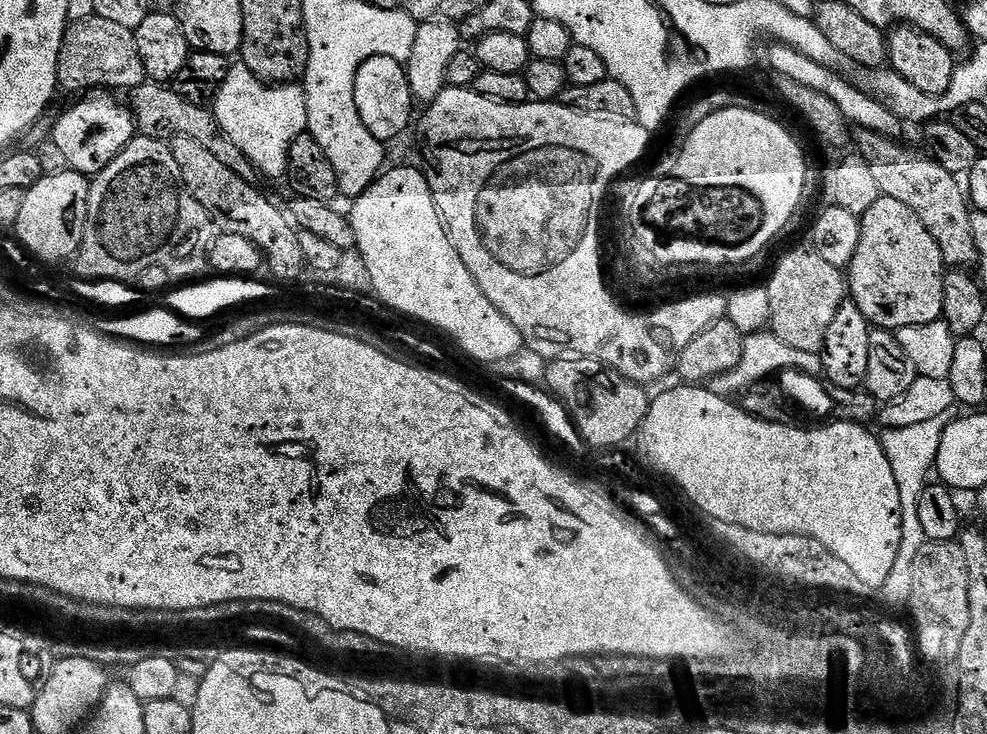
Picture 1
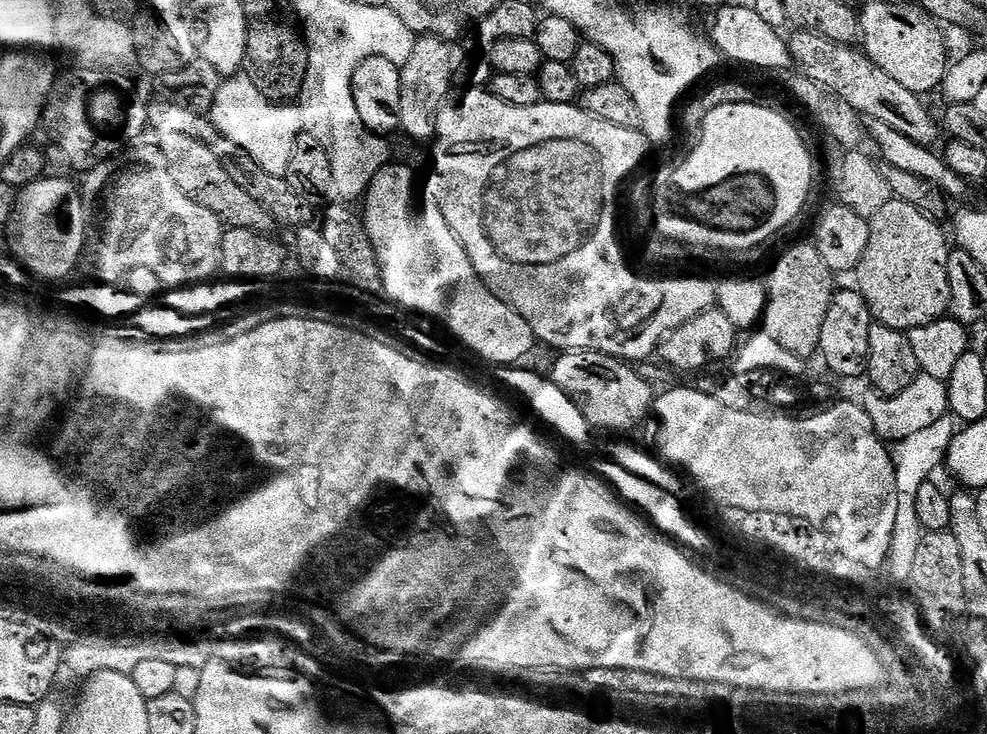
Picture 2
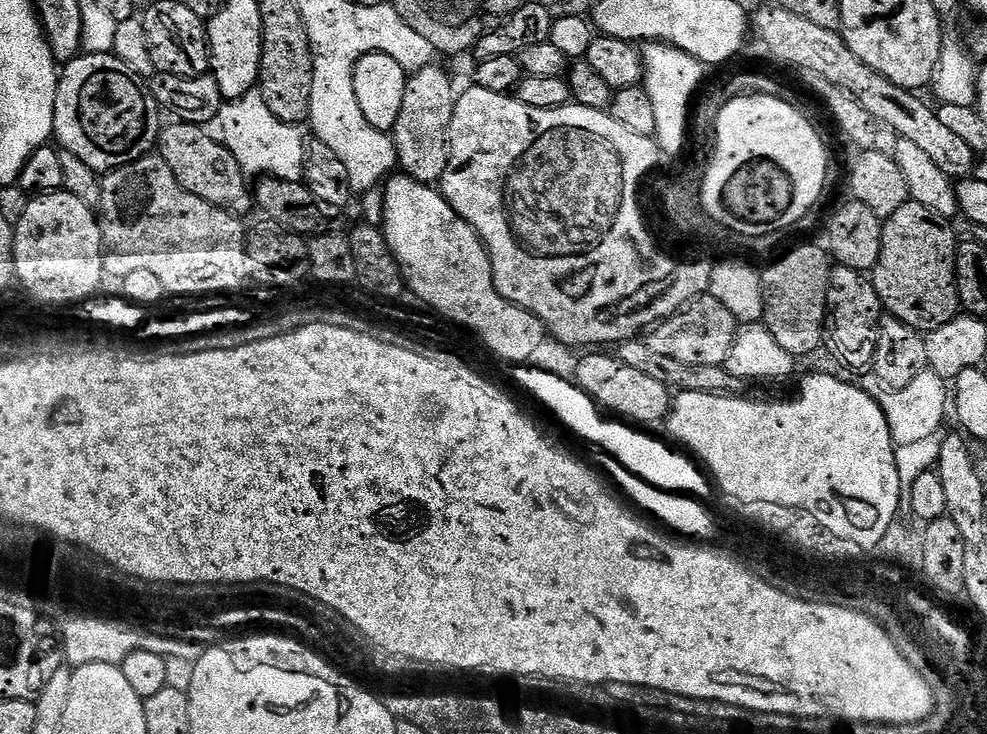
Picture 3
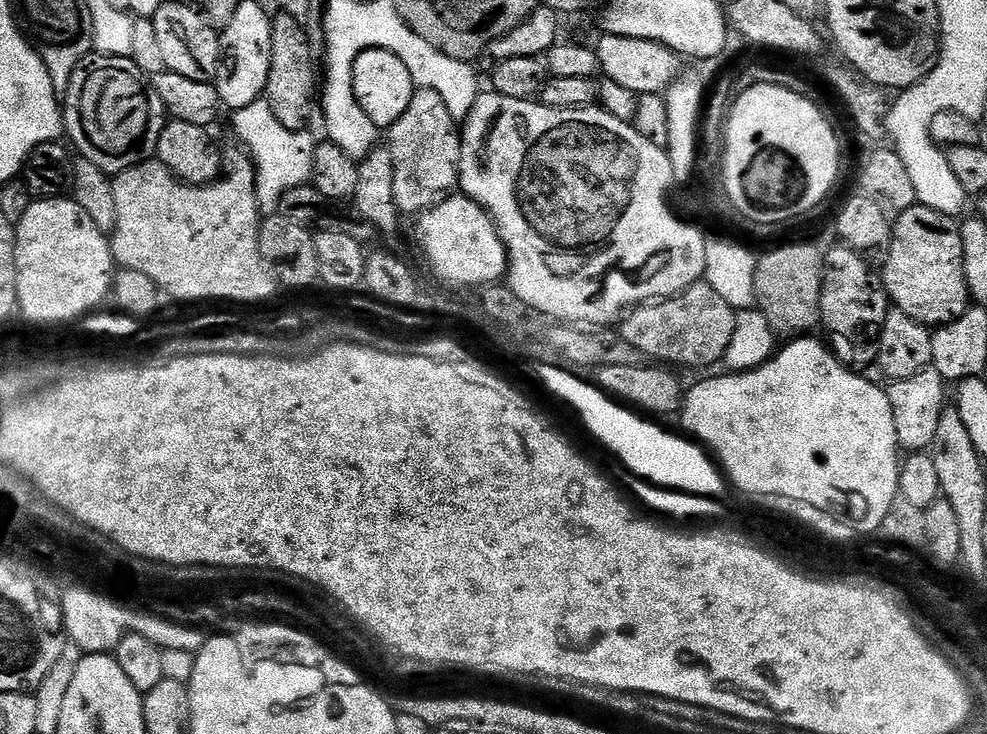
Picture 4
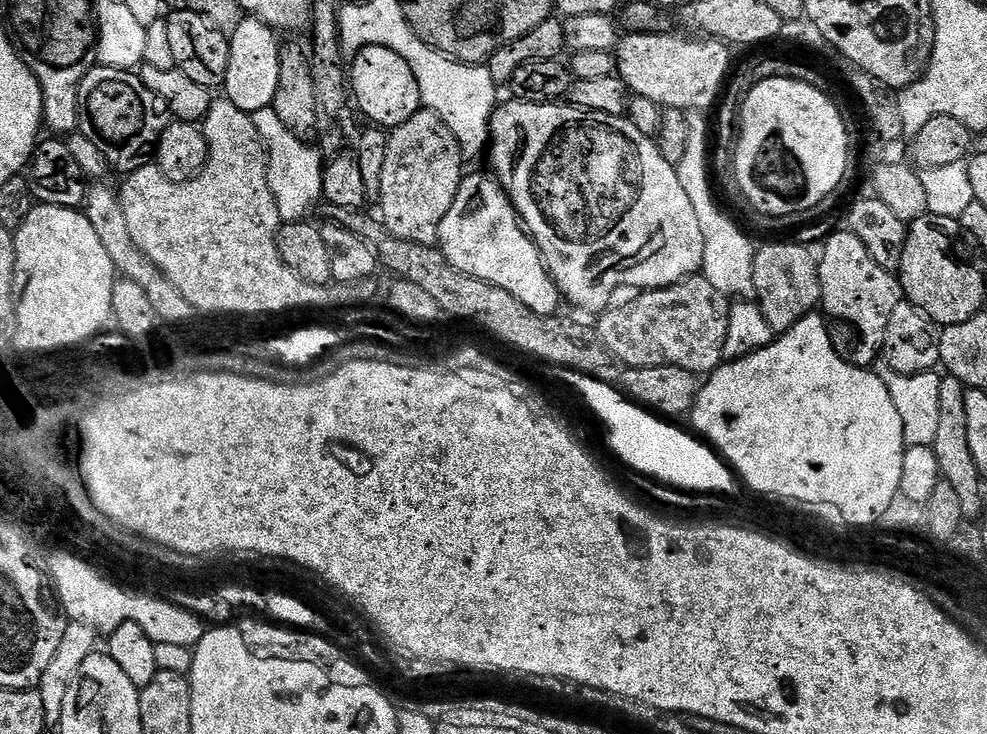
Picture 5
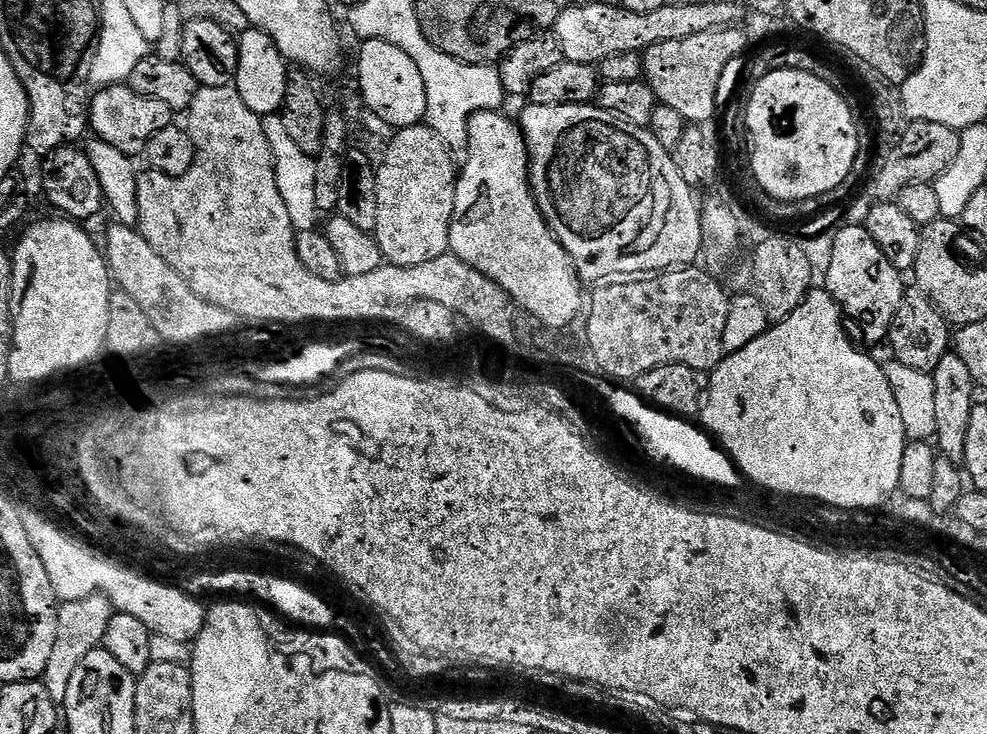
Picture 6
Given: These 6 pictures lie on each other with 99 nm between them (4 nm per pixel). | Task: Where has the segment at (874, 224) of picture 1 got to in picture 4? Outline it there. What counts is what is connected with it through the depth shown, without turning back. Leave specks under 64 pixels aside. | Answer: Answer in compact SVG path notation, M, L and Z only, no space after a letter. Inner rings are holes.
M916 203L914 207L895 217L892 225L892 241L890 254L882 265L882 279L884 288L888 291L889 301L902 314L910 314L914 322L926 324L935 330L942 324L949 324L970 306L968 287L964 281L964 255L962 254L962 238L960 237L960 224L953 217L939 213L938 210L928 209L927 206Z

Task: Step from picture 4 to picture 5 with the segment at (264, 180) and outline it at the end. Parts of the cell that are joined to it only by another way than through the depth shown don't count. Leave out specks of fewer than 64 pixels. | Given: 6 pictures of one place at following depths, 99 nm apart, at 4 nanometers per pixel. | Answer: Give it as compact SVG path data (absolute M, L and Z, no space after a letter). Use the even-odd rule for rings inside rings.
M263 108L251 113L254 126L264 141L264 150L268 153L268 177L270 190L274 194L274 202L278 206L281 221L294 224L305 219L304 216L316 203L321 203L324 195L325 157L319 147L308 145L307 139L290 134L278 118L273 108Z

